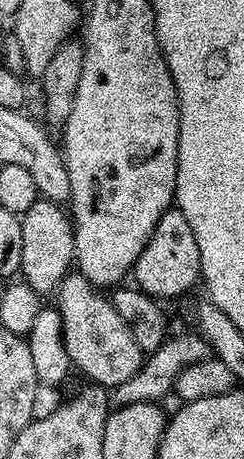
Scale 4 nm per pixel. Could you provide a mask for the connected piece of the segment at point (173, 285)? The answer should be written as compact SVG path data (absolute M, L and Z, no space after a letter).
M176 208L166 210L164 216L160 216L144 252L140 252L140 256L134 261L132 278L135 278L133 281L137 289L159 300L178 298L185 290L199 285L201 277L202 265L200 247L196 245L196 232L192 232L184 212Z

